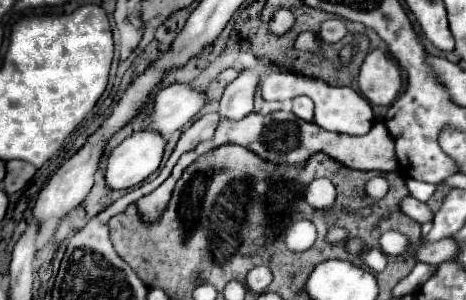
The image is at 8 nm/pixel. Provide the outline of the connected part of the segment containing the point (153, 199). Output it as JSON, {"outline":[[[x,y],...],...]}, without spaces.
{"outline":[[[214,138],[208,140],[208,142],[198,144],[194,150],[190,150],[190,154],[182,154],[182,158],[180,158],[178,164],[174,166],[172,174],[168,176],[168,180],[162,182],[162,184],[160,184],[154,192],[150,192],[146,198],[140,198],[140,200],[136,202],[138,214],[140,214],[142,222],[146,222],[146,224],[158,222],[158,216],[162,216],[162,210],[168,206],[170,196],[172,196],[172,190],[174,190],[174,184],[176,184],[176,180],[182,176],[184,168],[190,166],[198,156],[202,156],[204,152],[210,152],[210,150],[214,150]]]}

